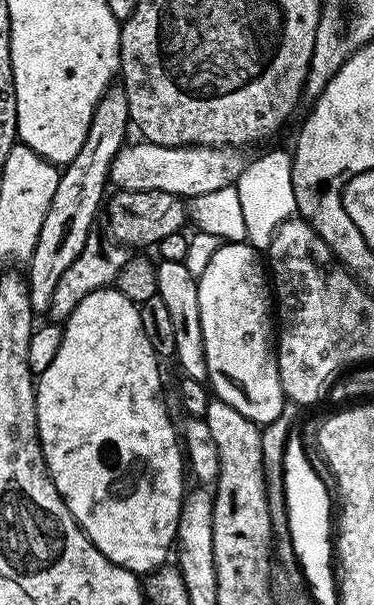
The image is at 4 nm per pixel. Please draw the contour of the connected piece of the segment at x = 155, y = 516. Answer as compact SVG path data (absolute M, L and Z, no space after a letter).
M106 288L91 292L83 296L83 300L79 300L79 308L75 308L75 312L71 312L71 316L63 323L63 340L59 344L59 352L55 352L55 360L47 364L47 368L35 382L37 434L41 437L45 467L53 477L59 496L67 504L73 519L81 525L82 532L93 541L95 548L99 548L99 552L103 552L107 560L132 570L138 576L148 575L150 570L166 565L168 558L165 557L168 556L169 549L174 549L175 546L181 504L187 493L186 475L183 473L183 450L179 445L179 434L175 429L175 422L173 426L168 412L165 411L165 402L161 399L161 370L157 365L159 365L157 353L151 348L151 344L147 344L147 336L143 336L138 303L127 300L127 296L123 296L123 292L119 292L116 288Z

